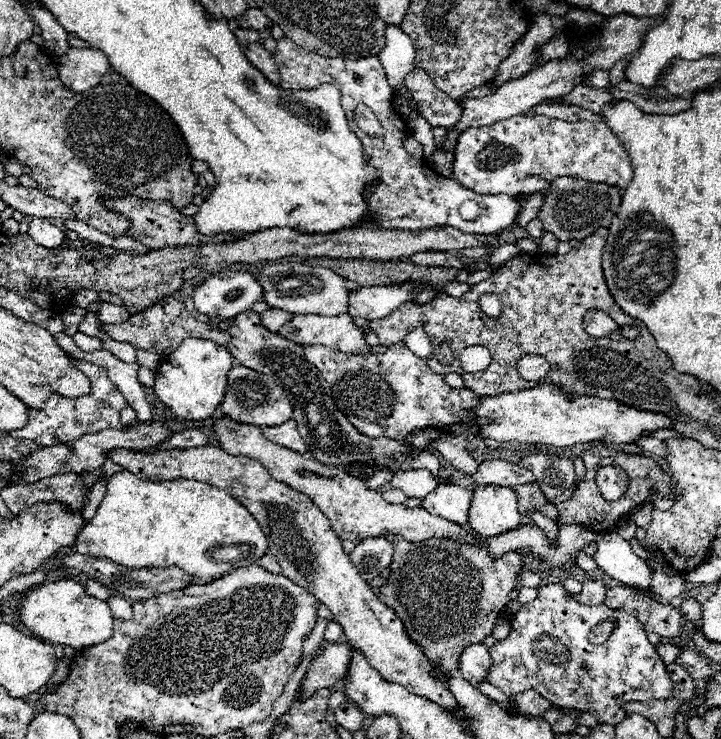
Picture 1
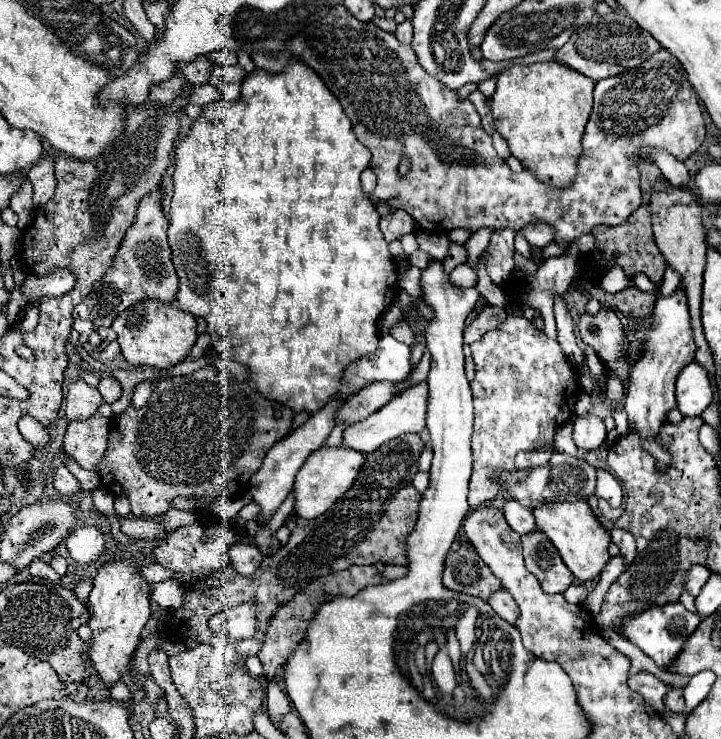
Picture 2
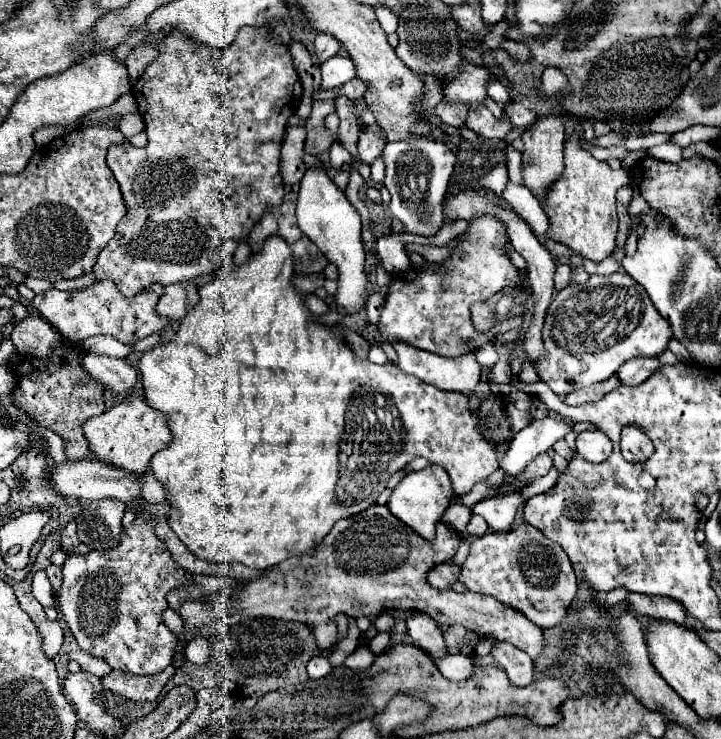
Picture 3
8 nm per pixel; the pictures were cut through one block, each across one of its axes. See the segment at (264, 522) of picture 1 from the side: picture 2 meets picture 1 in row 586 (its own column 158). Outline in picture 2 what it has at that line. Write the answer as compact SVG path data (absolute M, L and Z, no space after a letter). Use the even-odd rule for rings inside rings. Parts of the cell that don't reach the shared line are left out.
M140 302L130 310L124 310L112 324L118 334L118 344L124 360L130 366L150 366L154 370L166 370L182 362L196 342L196 318L176 308L176 304Z

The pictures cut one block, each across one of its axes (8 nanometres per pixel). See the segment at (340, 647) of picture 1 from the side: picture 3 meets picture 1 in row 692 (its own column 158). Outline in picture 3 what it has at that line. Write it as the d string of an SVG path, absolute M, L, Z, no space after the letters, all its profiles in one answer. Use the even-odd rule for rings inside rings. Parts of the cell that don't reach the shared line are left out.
M194 280L168 284L164 286L164 294L158 300L156 312L160 316L170 318L172 322L180 322L190 310L190 306L196 306L196 302L198 302L198 286ZM188 292L192 292L192 298Z

